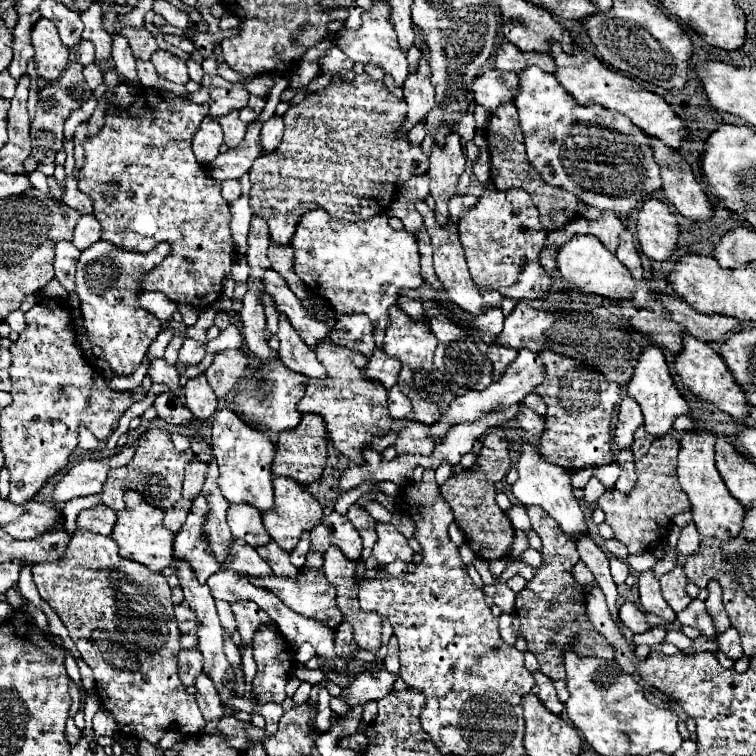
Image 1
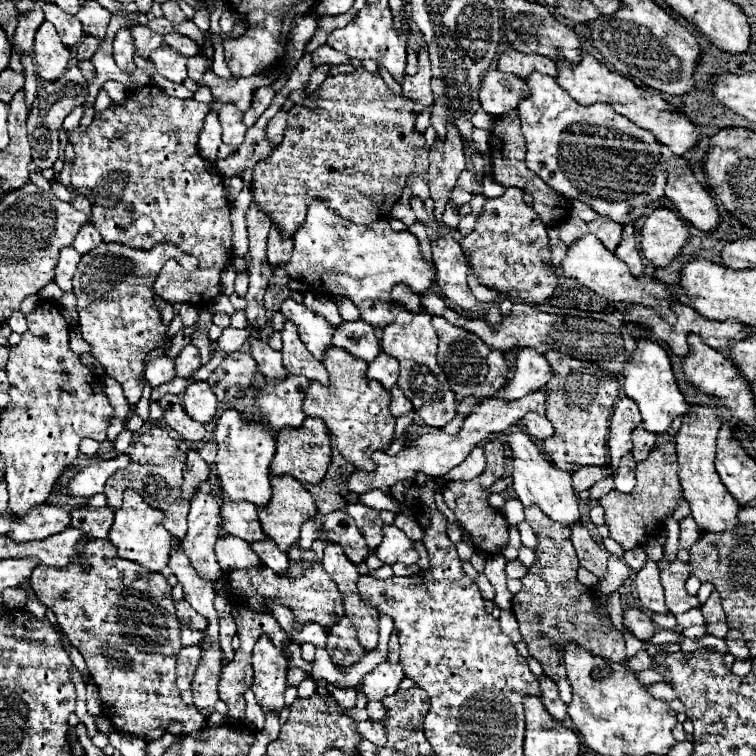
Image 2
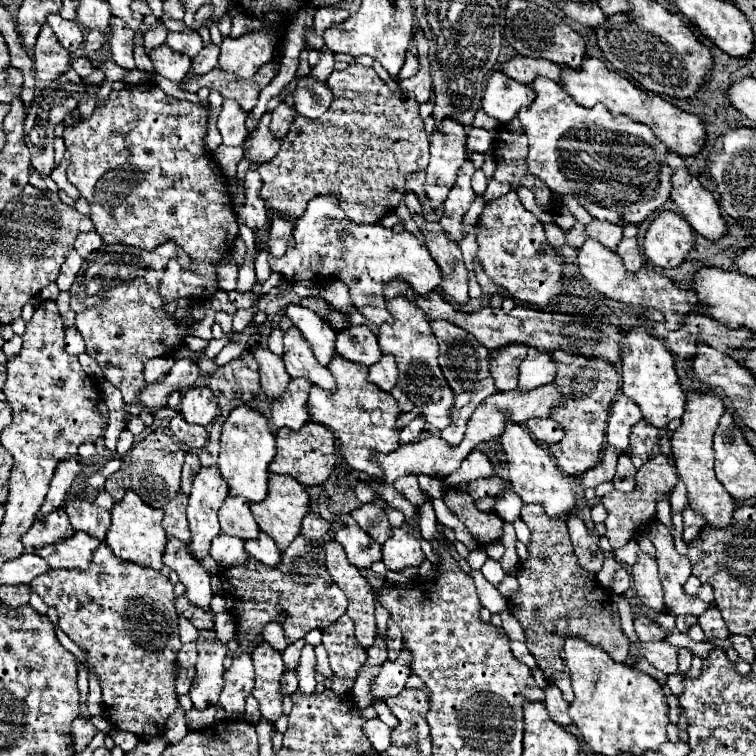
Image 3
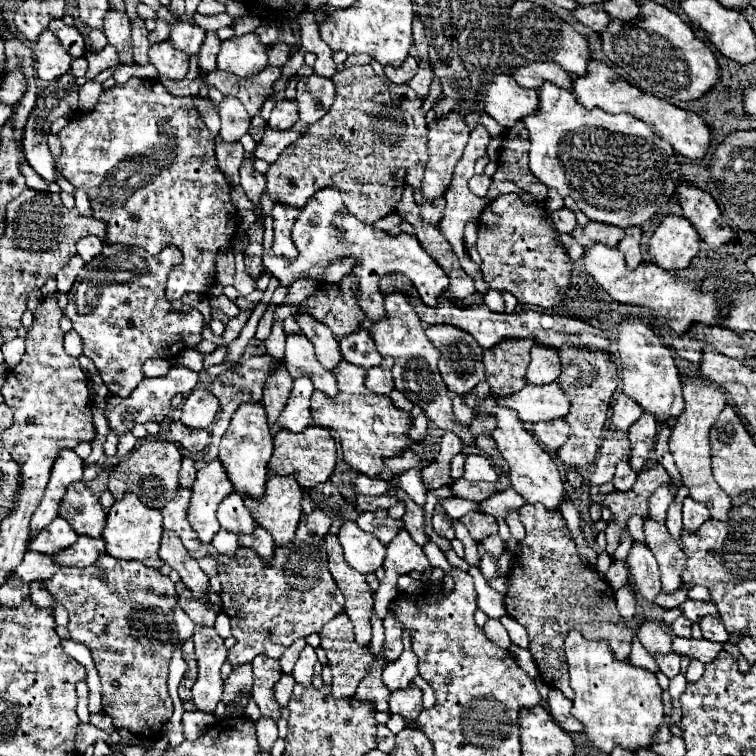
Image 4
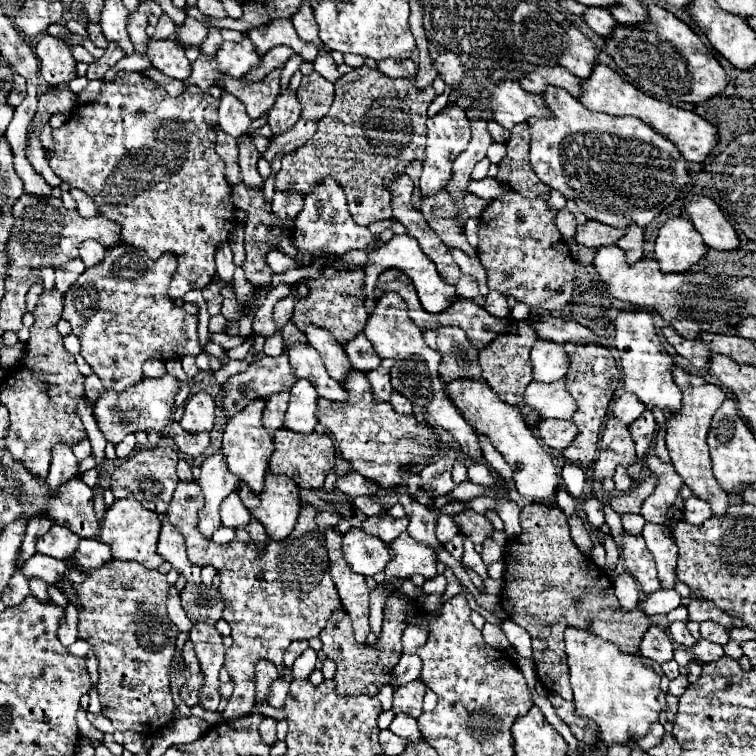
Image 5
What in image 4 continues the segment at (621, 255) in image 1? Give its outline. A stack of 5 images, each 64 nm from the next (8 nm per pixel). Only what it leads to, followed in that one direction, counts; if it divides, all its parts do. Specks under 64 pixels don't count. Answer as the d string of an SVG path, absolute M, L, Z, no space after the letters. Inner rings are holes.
M630 226L624 230L624 238L618 242L618 250L626 258L626 266L630 270L638 268L642 264L642 250L640 250L640 238L642 238L642 228L640 226Z

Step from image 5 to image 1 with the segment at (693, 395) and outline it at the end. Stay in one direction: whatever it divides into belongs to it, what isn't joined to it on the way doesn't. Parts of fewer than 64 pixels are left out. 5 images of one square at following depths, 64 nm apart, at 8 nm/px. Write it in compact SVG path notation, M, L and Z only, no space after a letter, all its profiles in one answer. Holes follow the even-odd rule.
M686 432L680 438L682 448L678 454L678 482L690 498L694 524L698 528L702 542L736 538L744 524L744 512L746 512L742 504L736 504L736 500L732 500L732 496L728 496L728 488L724 488L724 480L720 480L720 474L716 472L714 442L716 442L716 438L712 434Z

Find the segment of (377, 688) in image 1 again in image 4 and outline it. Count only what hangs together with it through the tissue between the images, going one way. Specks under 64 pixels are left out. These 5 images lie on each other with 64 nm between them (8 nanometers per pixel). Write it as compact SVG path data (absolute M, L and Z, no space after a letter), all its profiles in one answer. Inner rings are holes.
M404 632L404 652L400 654L398 660L388 662L384 672L382 672L382 682L390 692L408 688L408 684L412 682L412 678L418 674L418 658L410 648L410 632Z

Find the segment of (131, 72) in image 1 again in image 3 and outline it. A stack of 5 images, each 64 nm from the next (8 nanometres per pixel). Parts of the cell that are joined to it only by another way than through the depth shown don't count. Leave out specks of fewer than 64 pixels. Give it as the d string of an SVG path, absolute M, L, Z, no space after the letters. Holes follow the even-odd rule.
M112 18L110 26L114 28L114 36L110 40L112 46L112 58L118 66L134 70L134 58L132 58L132 50L134 50L134 30L130 26L124 24L124 20L120 18Z

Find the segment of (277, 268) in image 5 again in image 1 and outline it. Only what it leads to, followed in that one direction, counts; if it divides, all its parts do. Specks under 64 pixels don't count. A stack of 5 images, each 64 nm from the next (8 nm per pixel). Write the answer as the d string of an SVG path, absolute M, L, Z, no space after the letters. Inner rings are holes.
M322 208L310 210L300 218L290 246L294 250L294 272L310 290L316 290L312 292L314 296L326 298L326 304L336 314L366 314L376 330L388 328L388 308L398 302L402 290L418 288L424 284L420 276L420 254L416 238L406 230L392 230L388 226L388 216L384 214L372 216L372 220L364 222L344 222L340 218L330 216Z

